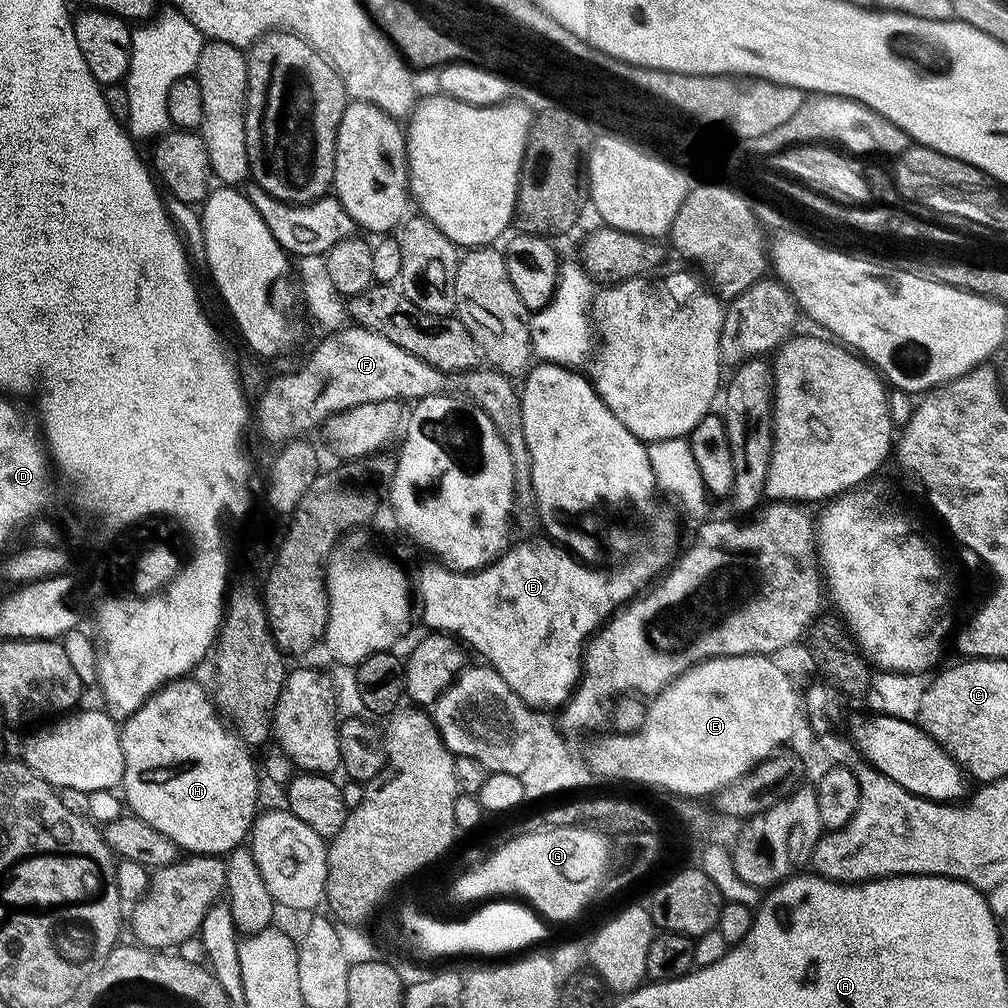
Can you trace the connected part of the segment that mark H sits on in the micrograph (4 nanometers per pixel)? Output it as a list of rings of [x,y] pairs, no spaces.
[[[181,678],[171,684],[165,684],[155,696],[149,699],[148,703],[142,705],[134,715],[127,717],[120,728],[120,741],[122,742],[122,754],[124,755],[124,779],[122,781],[122,800],[127,811],[131,815],[142,818],[158,834],[164,834],[174,842],[177,849],[188,854],[199,854],[202,856],[220,856],[233,852],[241,847],[249,839],[249,832],[252,829],[253,820],[258,815],[256,808],[256,772],[258,776],[258,764],[252,761],[249,745],[240,739],[239,735],[226,723],[225,717],[218,711],[213,697],[193,678]]]

